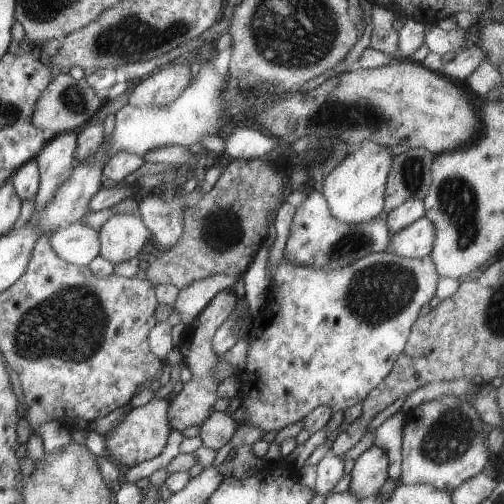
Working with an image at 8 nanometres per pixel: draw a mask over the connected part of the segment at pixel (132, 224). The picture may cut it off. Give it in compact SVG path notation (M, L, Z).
M116 214L97 228L101 242L99 255L114 266L141 256L152 239L143 220L134 214Z

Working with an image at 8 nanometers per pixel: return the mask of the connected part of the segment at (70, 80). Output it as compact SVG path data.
M60 73L52 79L42 96L39 96L35 104L33 123L45 131L49 137L79 131L86 122L91 120L103 103L104 101L98 98L95 90L84 77L76 80L69 74Z

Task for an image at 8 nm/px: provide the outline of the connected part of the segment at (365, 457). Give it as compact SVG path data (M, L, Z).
M370 447L355 460L348 492L359 501L376 496L389 479L388 467L387 452L382 447Z

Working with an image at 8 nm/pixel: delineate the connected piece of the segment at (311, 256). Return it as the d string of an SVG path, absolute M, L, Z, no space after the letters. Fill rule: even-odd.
M315 188L302 205L296 209L286 242L284 258L291 265L311 269L339 269L354 264L359 258L386 251L388 226L384 219L374 217L360 224L348 224L338 220L323 195Z

